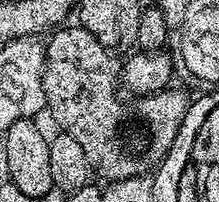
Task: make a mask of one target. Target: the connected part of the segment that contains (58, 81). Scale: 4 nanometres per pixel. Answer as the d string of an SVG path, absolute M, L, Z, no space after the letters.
M79 24L62 25L60 28L52 31L51 37L53 39L47 42L47 57L45 59L45 71L43 72L43 96L45 97L45 110L47 114L53 117L53 122L57 125L56 129L60 133L71 136L74 140L83 147L83 153L87 156L89 166L98 175L102 174L105 180L109 182L118 182L119 180L127 180L128 178L139 178L148 175L150 171L161 165L161 161L167 156L167 152L171 148L171 144L175 140L175 136L179 132L179 128L185 119L185 113L189 111L189 104L191 101L190 95L187 96L181 90L173 90L174 88L166 88L158 90L155 94L142 94L140 96L124 96L120 98L117 95L119 91L119 83L121 80L121 66L116 62L114 51L107 49L103 44L99 44L99 40L91 32L87 32Z

